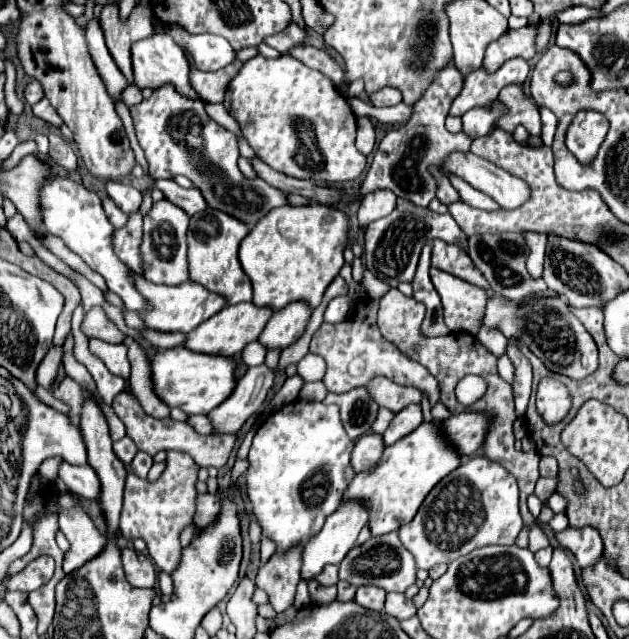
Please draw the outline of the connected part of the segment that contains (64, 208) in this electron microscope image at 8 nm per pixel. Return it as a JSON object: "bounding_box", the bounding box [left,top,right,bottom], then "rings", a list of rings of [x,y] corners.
{"bounding_box":[41,176,147,312],"rings":[[[51,176],[51,180],[41,190],[41,206],[43,206],[43,220],[45,220],[47,232],[53,236],[59,236],[95,272],[99,272],[107,280],[109,290],[119,294],[127,308],[137,312],[147,312],[147,300],[143,300],[143,294],[135,288],[131,270],[113,252],[115,228],[111,226],[111,222],[107,220],[103,212],[101,198],[71,176],[65,176],[65,178]]]}

